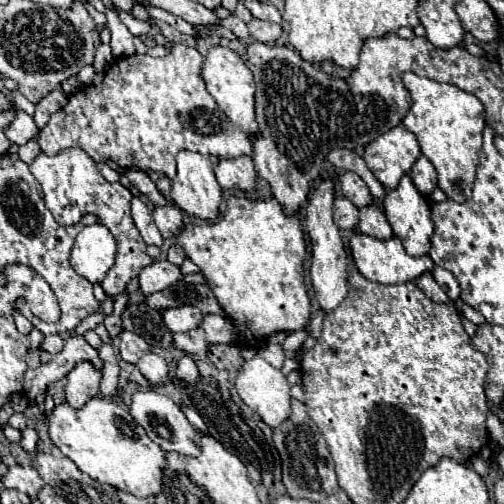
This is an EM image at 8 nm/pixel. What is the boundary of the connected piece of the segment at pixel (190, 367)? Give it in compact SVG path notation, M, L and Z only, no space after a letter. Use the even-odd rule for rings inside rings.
M184 355L180 361L178 361L178 367L176 367L176 377L184 379L186 383L194 383L198 379L198 367L196 367L196 361L192 359L192 355Z

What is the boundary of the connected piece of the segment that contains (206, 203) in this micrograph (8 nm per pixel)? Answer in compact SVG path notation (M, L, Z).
M180 151L176 155L178 173L172 179L172 199L188 215L200 219L216 219L222 189L216 183L212 163L206 155Z

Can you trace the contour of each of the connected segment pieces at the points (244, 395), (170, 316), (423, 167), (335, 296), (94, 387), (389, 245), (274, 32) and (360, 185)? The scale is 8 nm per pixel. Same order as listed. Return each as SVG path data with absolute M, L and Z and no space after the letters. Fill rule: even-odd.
M252 357L250 361L244 361L244 365L240 367L238 377L236 377L236 391L238 391L240 399L252 411L256 411L262 417L262 421L266 425L270 425L272 429L278 427L290 415L290 385L288 385L284 373L274 369L270 363L266 363L260 357Z
M182 305L182 307L164 309L162 319L172 333L180 333L180 331L190 331L198 327L202 321L202 313L192 305Z
M422 155L410 169L410 177L416 185L416 189L422 193L422 195L428 195L434 191L436 187L436 169L434 165Z
M322 181L320 187L312 193L312 199L310 199L310 205L306 211L306 229L308 229L308 237L312 241L310 279L312 279L312 287L316 293L316 301L324 313L334 311L348 293L348 287L346 287L348 257L346 257L342 239L338 235L338 227L332 221L332 201L334 201L334 183Z
M90 361L76 363L76 367L68 373L66 401L74 409L80 409L88 399L98 395L100 381L102 381L102 371L98 367L94 367L94 363L90 363Z
M354 233L350 237L350 249L352 249L352 257L354 257L354 265L356 269L370 281L376 283L404 283L404 281L414 281L424 273L430 273L434 269L434 263L428 255L422 257L412 257L404 251L400 239L394 235L386 241L380 241L376 237L364 235L364 233Z
M256 17L248 23L248 29L250 29L250 35L256 41L262 41L262 43L274 43L282 33L282 27L278 23L262 21L262 19L256 19Z
M344 171L338 175L338 187L344 193L344 197L350 199L356 207L370 205L370 201L372 201L368 185L352 171Z

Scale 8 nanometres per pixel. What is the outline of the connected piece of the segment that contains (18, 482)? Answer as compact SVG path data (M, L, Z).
M14 465L8 469L8 473L2 477L4 487L12 487L18 489L26 495L36 495L40 491L40 487L44 485L44 481L40 479L38 471L34 467L22 467L22 465Z

